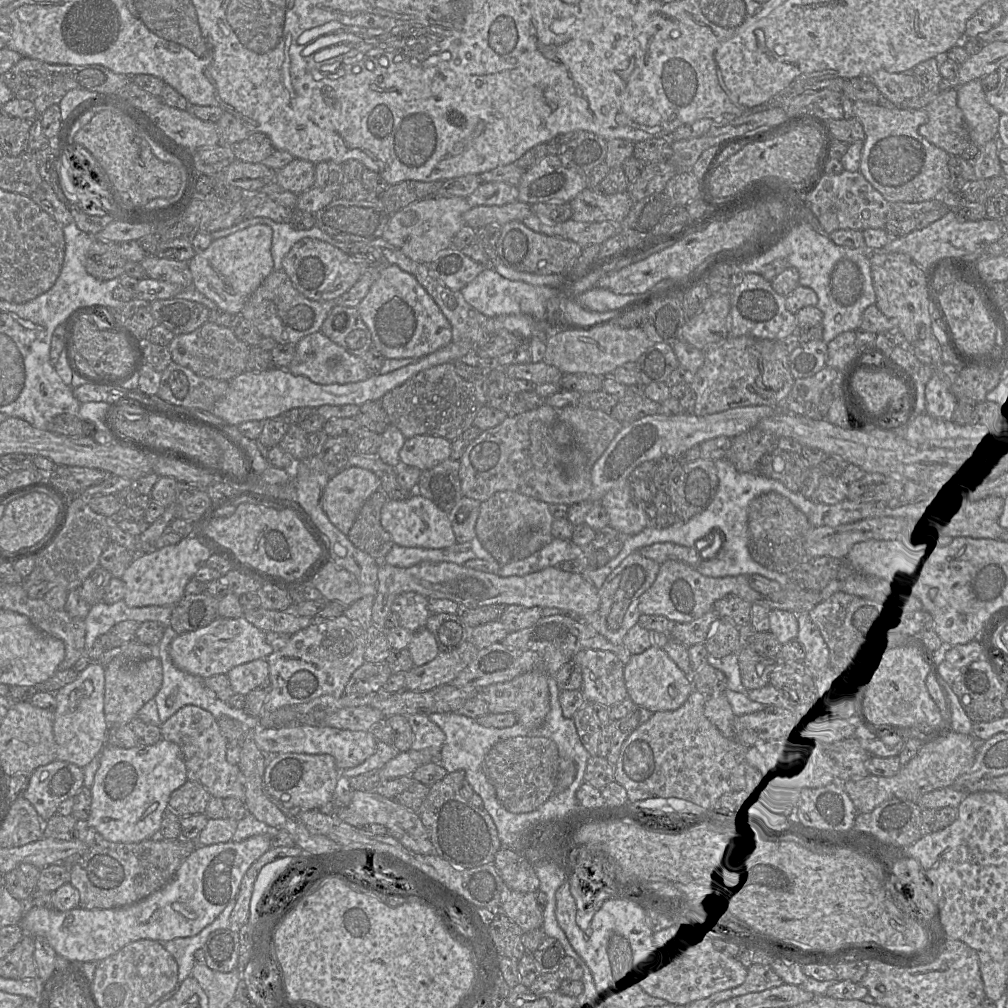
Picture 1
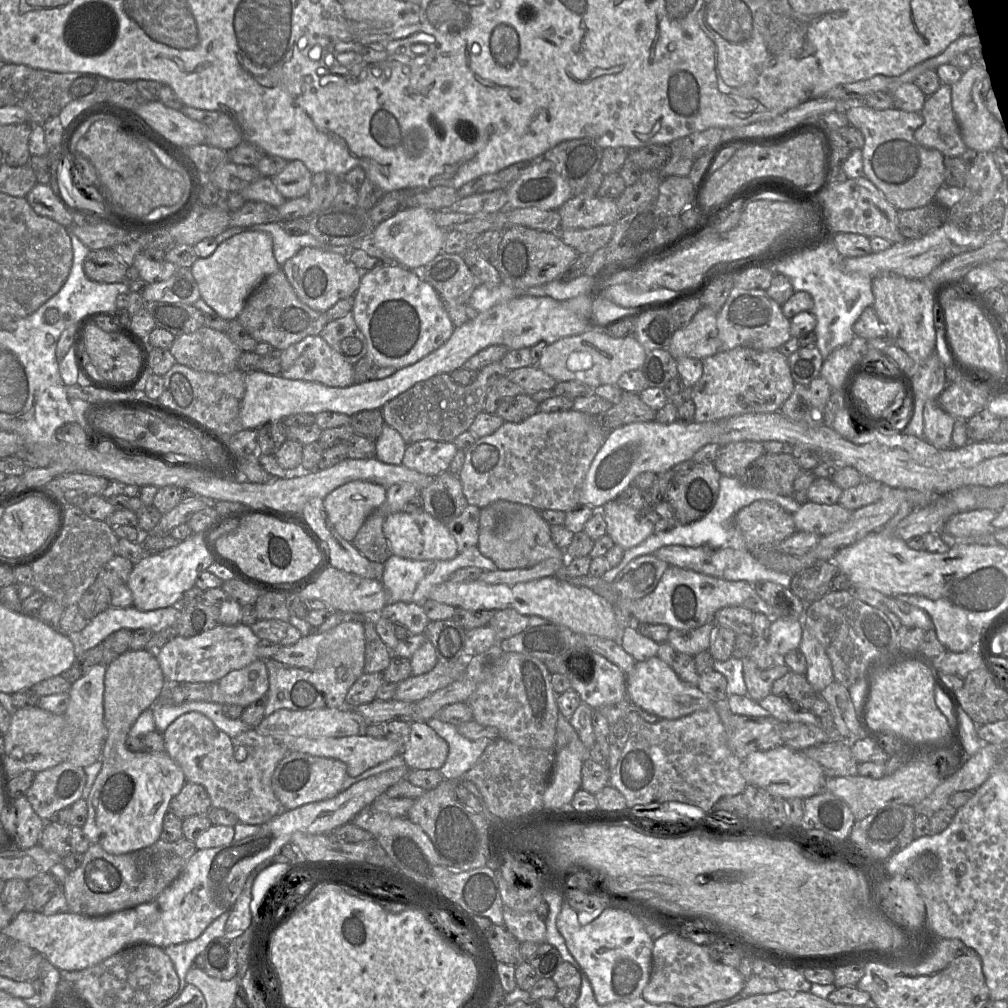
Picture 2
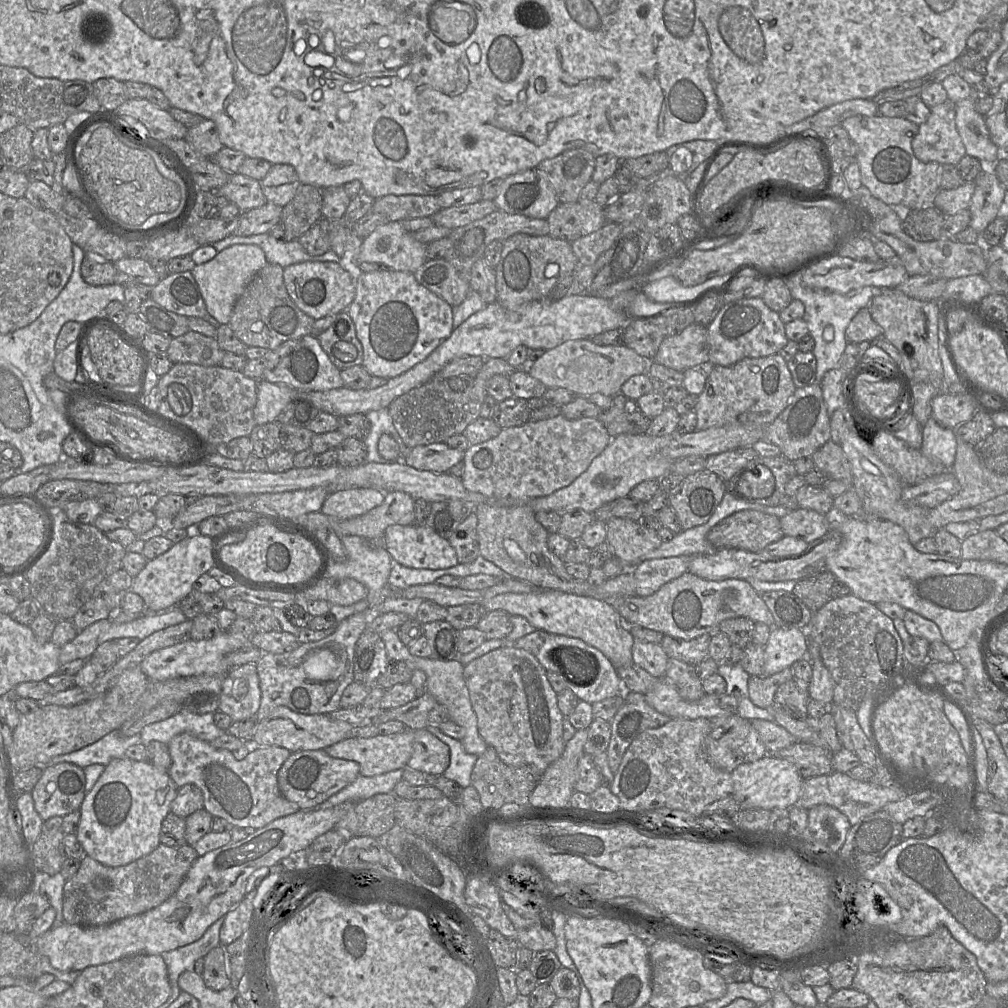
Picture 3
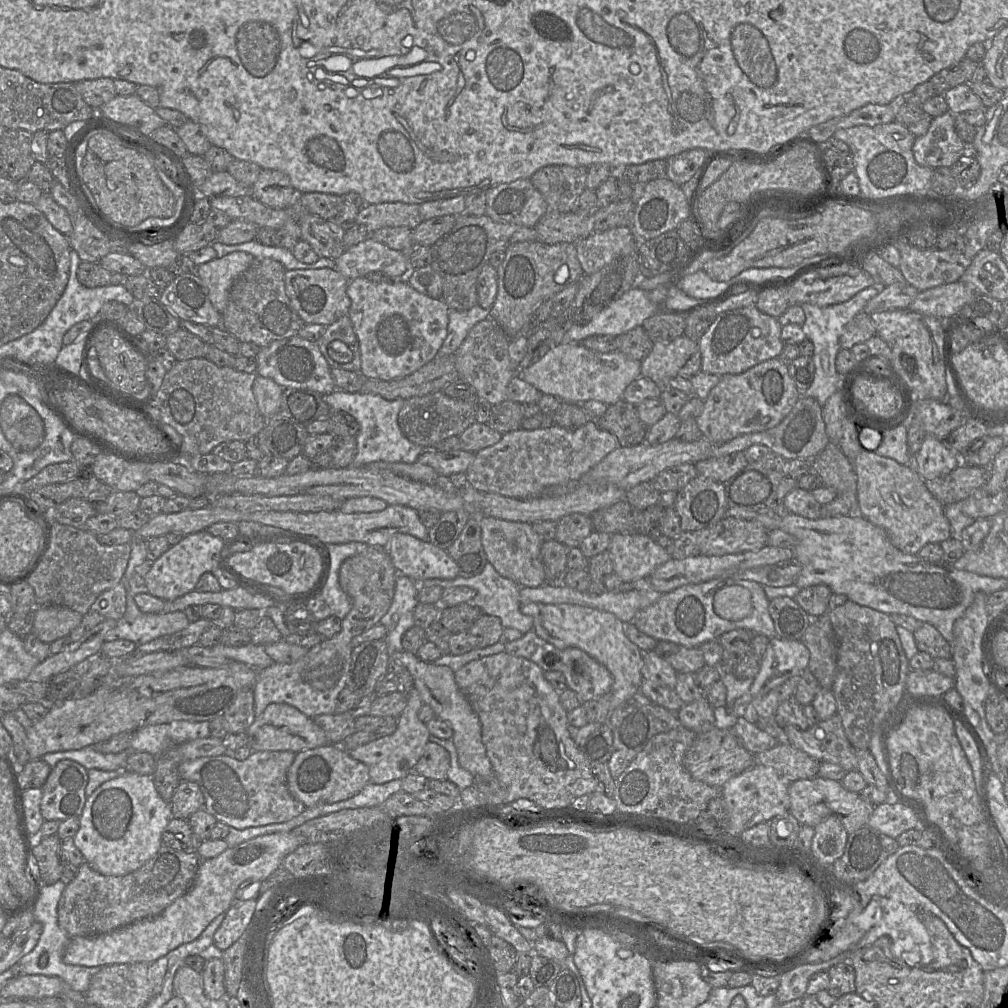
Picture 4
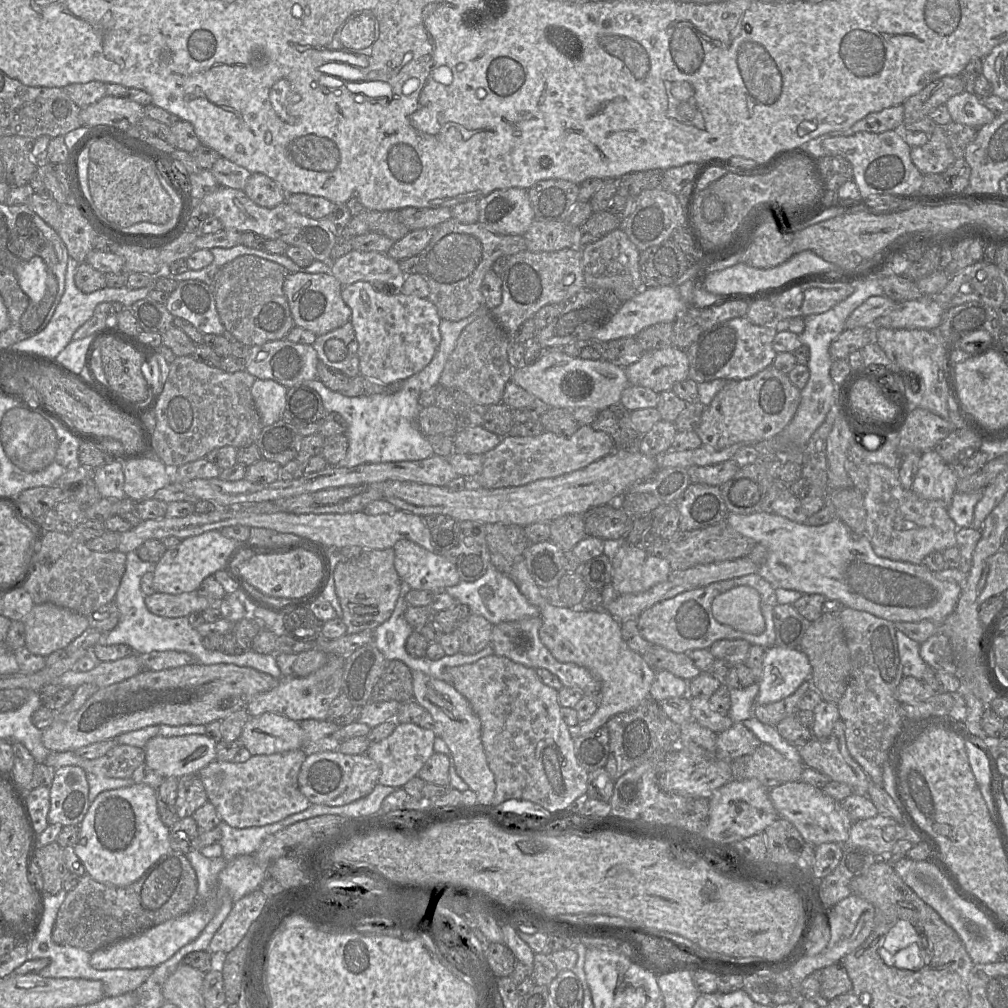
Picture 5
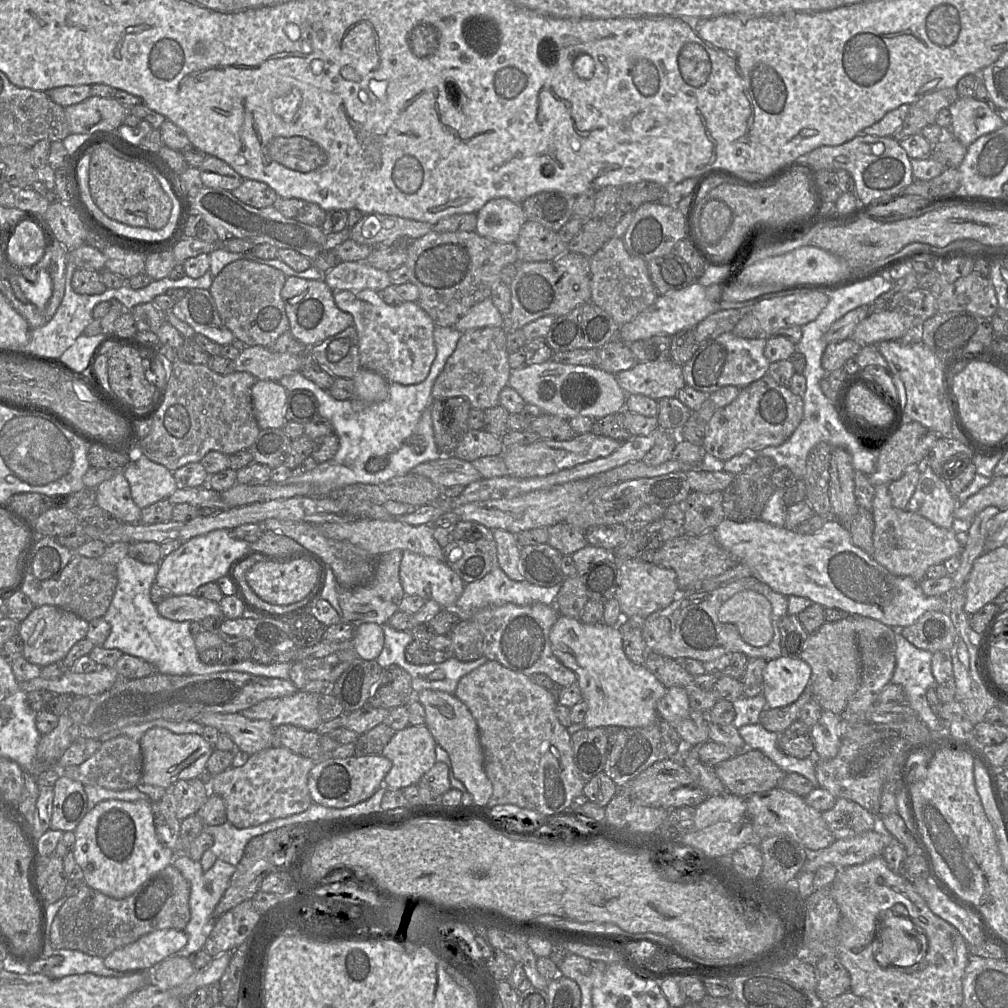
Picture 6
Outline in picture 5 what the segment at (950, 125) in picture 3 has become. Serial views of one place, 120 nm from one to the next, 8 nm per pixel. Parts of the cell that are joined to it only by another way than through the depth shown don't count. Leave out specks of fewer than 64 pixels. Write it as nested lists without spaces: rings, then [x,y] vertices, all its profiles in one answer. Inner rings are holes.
[[[938,124],[925,145],[911,148],[910,156],[923,175],[942,174],[956,160],[948,146],[945,129]]]

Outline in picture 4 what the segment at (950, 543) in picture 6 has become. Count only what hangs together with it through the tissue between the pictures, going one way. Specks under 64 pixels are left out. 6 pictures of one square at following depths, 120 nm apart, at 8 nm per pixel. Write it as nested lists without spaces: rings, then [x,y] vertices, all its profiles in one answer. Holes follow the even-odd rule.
[[[862,449],[852,462],[857,478],[857,513],[870,523],[883,528],[894,547],[906,554],[917,555],[929,543],[938,543],[951,537],[949,521],[944,506],[933,497],[912,464],[902,465],[893,459],[879,456],[875,452]]]

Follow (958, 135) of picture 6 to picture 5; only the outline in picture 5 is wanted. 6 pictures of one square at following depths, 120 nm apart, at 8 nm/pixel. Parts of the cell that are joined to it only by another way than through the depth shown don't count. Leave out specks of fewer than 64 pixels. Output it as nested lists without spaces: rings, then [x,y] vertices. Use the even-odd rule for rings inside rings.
[[[970,90],[952,96],[945,104],[953,122],[980,128],[991,123],[996,115]]]

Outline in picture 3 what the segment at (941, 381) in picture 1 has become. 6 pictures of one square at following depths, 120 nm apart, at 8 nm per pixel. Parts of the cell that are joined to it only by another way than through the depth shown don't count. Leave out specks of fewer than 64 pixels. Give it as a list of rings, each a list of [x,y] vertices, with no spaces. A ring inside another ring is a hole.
[[[932,417],[923,426],[921,451],[929,459],[951,469],[954,464],[957,448],[957,437],[953,429],[938,424]]]

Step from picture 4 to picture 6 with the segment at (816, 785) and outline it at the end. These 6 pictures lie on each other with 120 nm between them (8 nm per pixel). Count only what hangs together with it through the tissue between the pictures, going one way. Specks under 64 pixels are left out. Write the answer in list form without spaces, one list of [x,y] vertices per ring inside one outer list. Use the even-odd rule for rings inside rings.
[[[775,787],[765,792],[754,793],[745,799],[752,819],[755,841],[771,835],[787,835],[809,852],[817,852],[836,840],[827,827],[822,812],[809,806],[802,796],[781,787]]]

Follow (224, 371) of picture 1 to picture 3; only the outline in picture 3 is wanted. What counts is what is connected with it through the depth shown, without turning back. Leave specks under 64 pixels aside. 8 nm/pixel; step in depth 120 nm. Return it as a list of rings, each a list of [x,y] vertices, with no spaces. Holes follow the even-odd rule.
[[[195,331],[173,338],[166,350],[173,364],[193,363],[202,366],[218,366],[224,356],[214,337],[208,337]]]

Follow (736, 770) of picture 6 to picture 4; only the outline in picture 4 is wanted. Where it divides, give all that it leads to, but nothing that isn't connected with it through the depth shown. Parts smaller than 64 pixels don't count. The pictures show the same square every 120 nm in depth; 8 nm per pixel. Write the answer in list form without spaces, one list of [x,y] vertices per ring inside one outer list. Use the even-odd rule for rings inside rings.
[[[790,743],[755,754],[755,763],[776,769],[789,782],[817,776],[820,762]]]

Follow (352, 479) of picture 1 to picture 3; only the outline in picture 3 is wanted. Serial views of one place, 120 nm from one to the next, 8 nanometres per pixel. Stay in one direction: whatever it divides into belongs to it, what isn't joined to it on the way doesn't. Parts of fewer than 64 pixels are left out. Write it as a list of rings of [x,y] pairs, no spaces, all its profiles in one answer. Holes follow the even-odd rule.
[[[374,488],[331,491],[320,511],[337,519],[350,519],[381,505],[384,499],[385,492]]]

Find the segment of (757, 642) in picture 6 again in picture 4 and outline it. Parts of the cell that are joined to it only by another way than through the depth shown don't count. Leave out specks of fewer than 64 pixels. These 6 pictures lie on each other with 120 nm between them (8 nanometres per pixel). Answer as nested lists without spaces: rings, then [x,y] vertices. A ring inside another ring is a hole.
[[[742,586],[722,588],[714,595],[713,608],[722,619],[742,620],[749,616],[752,611],[751,593]]]

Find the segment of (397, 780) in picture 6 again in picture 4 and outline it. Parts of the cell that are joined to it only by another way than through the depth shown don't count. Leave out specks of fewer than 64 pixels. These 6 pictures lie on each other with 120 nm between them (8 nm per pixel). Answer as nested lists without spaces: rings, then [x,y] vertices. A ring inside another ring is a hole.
[[[413,688],[407,698],[407,706],[397,718],[397,729],[394,733],[347,750],[352,758],[369,767],[369,783],[384,784],[395,779],[403,779],[414,772],[414,766],[422,757],[425,746],[429,742],[430,733],[426,723],[418,717],[418,712],[424,702],[417,689]]]

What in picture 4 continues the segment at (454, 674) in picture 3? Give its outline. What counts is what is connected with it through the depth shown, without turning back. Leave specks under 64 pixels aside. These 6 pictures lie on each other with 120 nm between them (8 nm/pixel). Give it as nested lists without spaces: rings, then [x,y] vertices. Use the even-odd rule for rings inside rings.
[[[408,651],[394,652],[391,659],[404,665],[414,679],[414,688],[419,692],[422,701],[431,706],[437,718],[447,722],[453,729],[452,741],[456,747],[458,761],[462,768],[475,778],[488,777],[493,774],[493,767],[482,742],[482,729],[479,716],[474,711],[465,695],[455,682],[455,672],[444,665],[436,665],[418,658]]]

